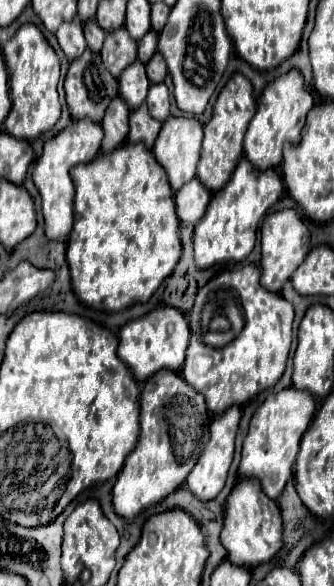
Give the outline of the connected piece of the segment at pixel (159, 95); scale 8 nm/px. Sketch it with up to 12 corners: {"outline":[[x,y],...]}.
{"outline":[[151,84],[145,104],[163,122],[171,104],[167,86]]}

